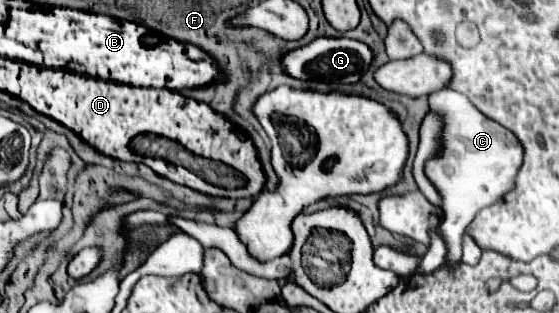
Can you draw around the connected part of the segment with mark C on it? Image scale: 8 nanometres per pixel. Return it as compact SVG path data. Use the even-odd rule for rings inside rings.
M442 89L432 93L428 97L428 103L430 111L436 111L444 117L444 131L440 155L434 161L428 161L426 175L444 199L440 235L448 247L446 265L456 265L462 259L462 233L466 225L470 225L478 209L494 205L494 201L498 201L502 193L510 193L510 189L514 189L514 177L518 177L518 171L522 167L524 149L522 145L518 145L514 133L474 109L474 105L470 105L470 99L462 93Z

